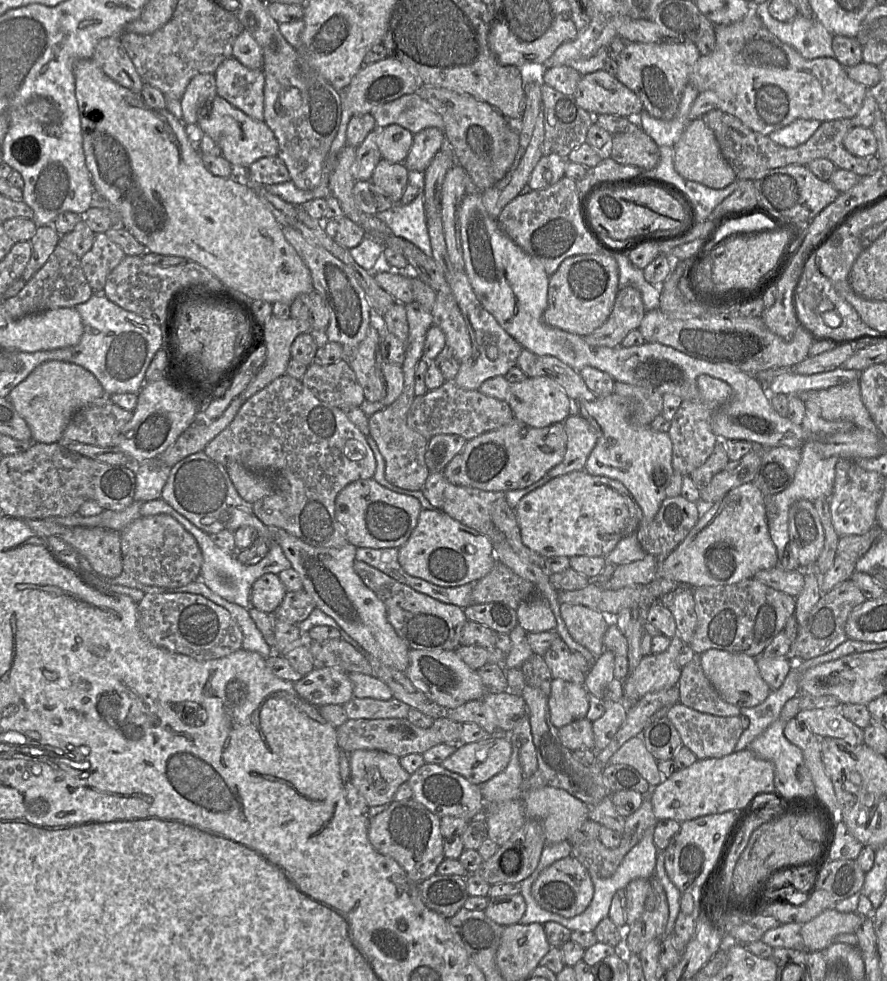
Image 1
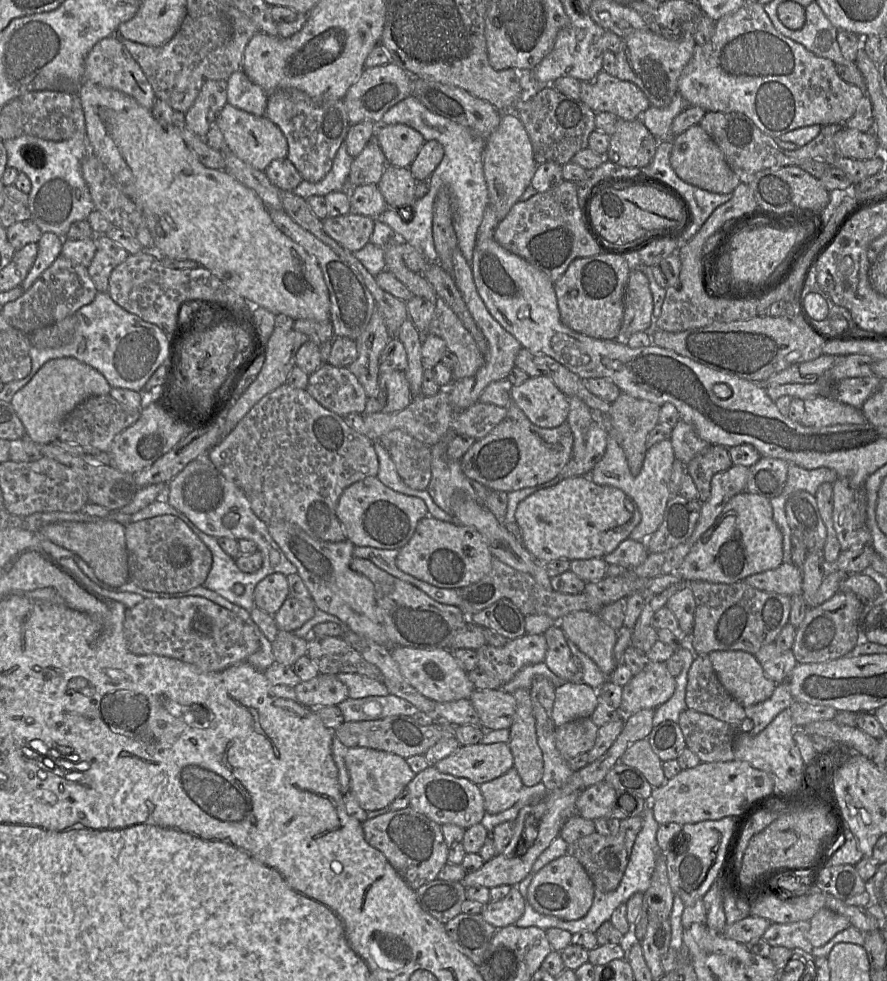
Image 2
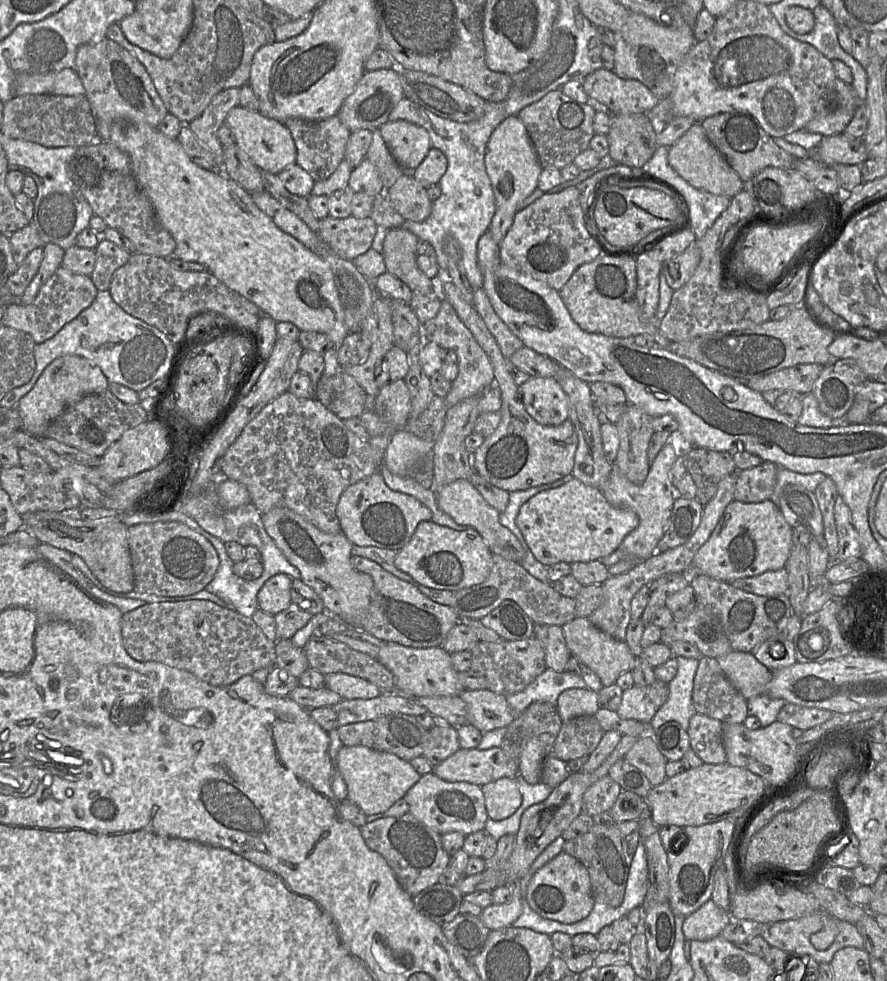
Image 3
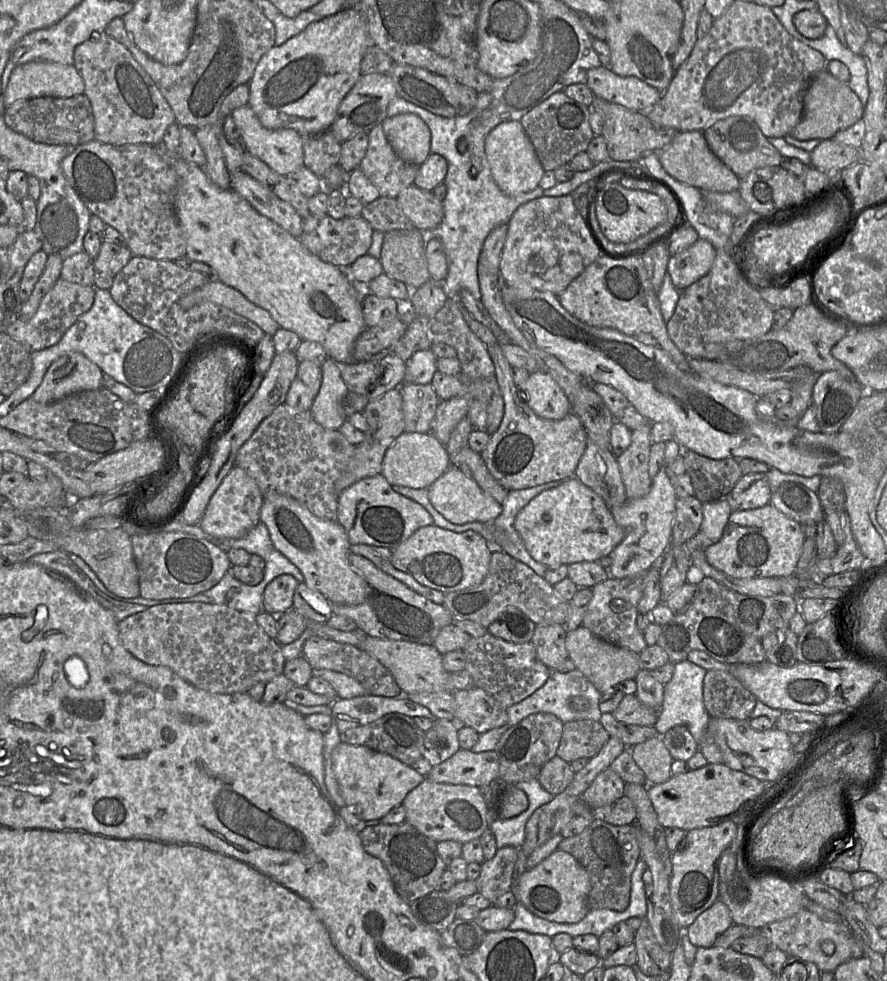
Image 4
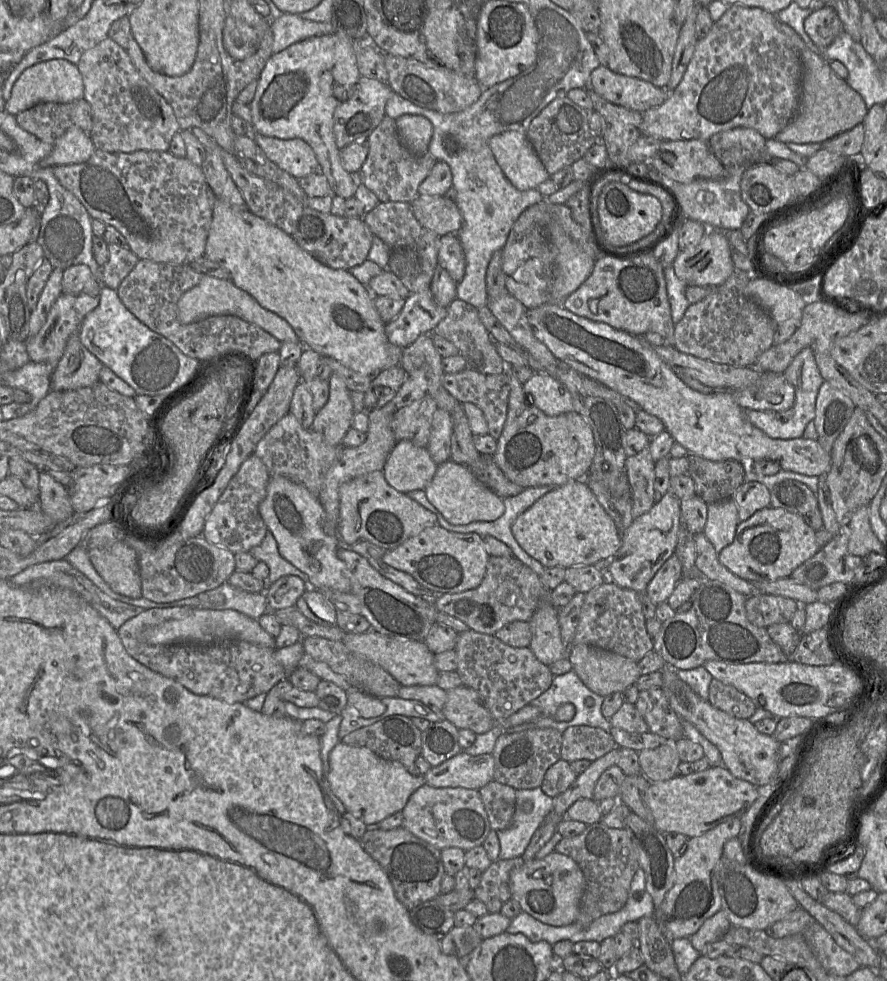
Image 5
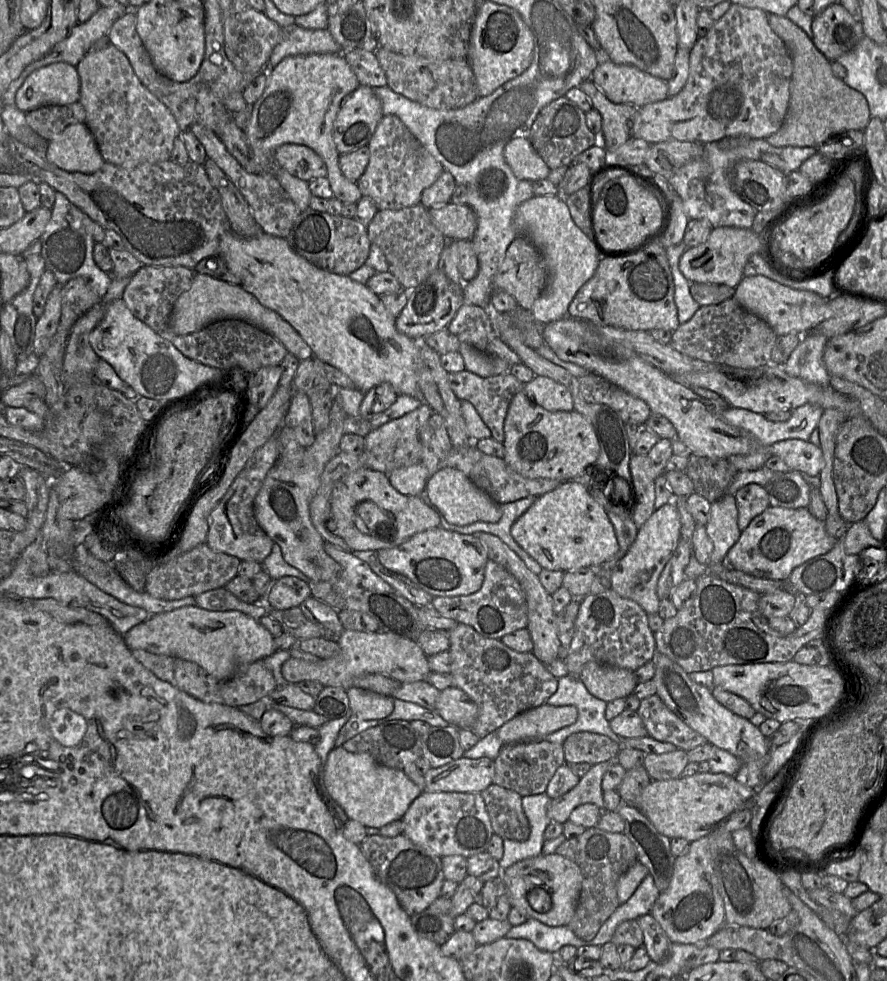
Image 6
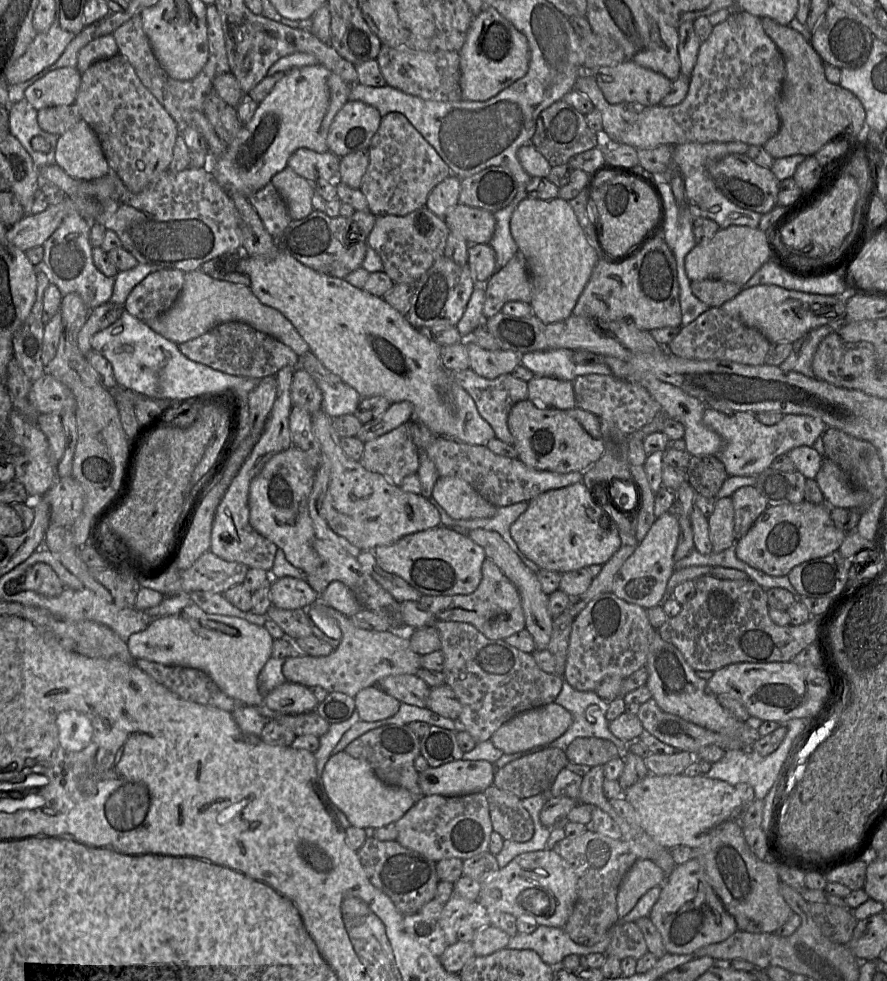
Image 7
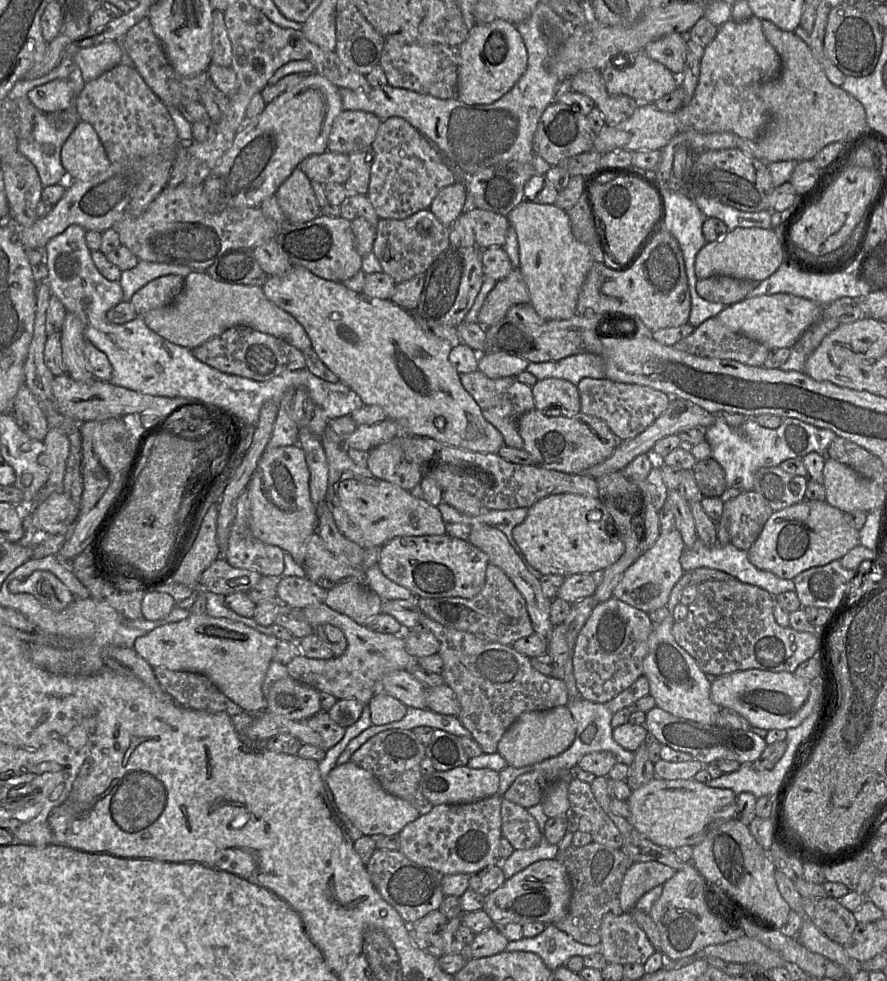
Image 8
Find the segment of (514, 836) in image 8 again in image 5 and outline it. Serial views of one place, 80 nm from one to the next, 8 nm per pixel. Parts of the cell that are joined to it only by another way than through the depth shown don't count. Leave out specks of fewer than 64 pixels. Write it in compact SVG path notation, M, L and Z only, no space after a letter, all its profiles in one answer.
M491 781L478 791L491 828L495 831L508 828L515 814L516 789L498 781Z

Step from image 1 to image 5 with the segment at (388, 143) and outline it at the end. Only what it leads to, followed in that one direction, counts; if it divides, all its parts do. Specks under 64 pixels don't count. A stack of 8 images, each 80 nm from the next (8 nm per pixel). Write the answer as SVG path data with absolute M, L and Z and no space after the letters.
M406 114L398 117L395 124L401 142L412 154L416 156L429 154L433 127L427 118Z

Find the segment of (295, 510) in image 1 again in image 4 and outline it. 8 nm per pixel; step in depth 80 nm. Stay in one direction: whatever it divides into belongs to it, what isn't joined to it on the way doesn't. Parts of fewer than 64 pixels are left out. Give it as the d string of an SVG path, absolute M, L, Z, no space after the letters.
M286 403L267 416L239 449L235 466L242 468L258 485L264 498L268 492L288 496L305 506L314 516L337 520L338 497L334 483L353 457L355 445L349 443L340 430L327 429L312 418L310 411L301 411Z

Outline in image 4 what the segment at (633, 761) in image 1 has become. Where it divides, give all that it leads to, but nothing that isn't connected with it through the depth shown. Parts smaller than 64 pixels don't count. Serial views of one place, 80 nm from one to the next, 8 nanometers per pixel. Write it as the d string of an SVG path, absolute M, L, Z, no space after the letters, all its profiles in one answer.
M662 735L627 749L631 749L634 761L644 772L649 784L665 783L672 776L671 764L674 759L663 743Z

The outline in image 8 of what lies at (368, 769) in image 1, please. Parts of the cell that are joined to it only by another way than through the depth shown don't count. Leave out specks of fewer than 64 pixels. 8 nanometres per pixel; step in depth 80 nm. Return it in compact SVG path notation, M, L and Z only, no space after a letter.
M352 761L333 768L327 776L327 783L339 811L364 835L399 834L408 823L420 816L409 802L386 792L371 772Z

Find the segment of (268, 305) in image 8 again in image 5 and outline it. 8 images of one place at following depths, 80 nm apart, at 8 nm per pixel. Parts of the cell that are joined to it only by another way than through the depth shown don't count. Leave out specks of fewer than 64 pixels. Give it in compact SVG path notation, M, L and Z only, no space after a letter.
M204 275L196 286L186 291L178 300L177 316L181 323L190 324L217 315L237 316L260 327L280 342L300 342L287 321L263 308L250 294L238 288L231 280Z

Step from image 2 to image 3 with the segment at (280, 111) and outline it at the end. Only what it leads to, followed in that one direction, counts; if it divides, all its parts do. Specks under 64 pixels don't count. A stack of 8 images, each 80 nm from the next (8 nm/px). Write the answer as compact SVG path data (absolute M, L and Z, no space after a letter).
M336 114L326 119L308 121L300 118L289 118L283 121L290 130L297 149L296 164L301 166L314 181L328 178L345 157L346 144L351 131Z

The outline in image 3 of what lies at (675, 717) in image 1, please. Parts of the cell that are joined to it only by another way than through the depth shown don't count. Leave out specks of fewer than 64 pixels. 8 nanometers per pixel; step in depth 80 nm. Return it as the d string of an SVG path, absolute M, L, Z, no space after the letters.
M696 713L690 719L687 733L691 748L704 763L727 763L727 755L723 745L723 722Z

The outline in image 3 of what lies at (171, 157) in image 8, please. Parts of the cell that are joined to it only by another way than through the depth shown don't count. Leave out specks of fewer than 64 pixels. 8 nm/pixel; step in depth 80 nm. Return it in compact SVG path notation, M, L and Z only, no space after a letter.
M108 38L79 46L75 71L84 85L100 141L108 141L110 128L117 120L145 123L158 128L169 113L144 66L126 49Z

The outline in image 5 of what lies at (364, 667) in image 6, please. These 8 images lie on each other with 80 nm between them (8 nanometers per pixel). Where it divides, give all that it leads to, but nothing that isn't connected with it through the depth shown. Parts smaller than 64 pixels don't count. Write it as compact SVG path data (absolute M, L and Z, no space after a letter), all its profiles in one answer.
M372 630L362 634L346 633L342 642L354 654L382 667L402 686L431 686L437 683L439 671L434 665L434 654L424 642L388 637Z

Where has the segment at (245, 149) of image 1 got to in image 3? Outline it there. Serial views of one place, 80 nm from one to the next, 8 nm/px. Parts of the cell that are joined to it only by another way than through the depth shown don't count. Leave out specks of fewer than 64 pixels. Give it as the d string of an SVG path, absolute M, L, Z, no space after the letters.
M241 106L232 108L225 122L235 135L235 143L261 171L278 174L287 166L296 163L295 142L290 130L283 122L266 117L259 111L248 110Z

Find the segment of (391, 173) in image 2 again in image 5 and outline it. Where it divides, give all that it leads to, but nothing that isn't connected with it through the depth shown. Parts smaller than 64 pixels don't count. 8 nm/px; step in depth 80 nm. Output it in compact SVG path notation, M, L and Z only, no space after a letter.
M418 195L410 204L418 222L439 236L456 234L462 226L459 208L443 196Z

